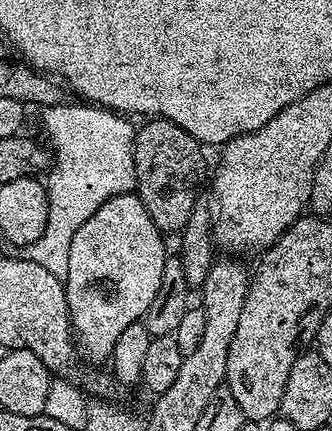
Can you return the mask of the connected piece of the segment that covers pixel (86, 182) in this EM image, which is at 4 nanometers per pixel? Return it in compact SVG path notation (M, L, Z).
M65 103L46 105L42 109L41 118L51 137L49 144L53 157L45 178L47 227L25 249L26 259L37 262L62 280L67 275L71 240L76 230L95 214L103 202L136 187L133 144L136 127L128 121L130 119L98 105Z

